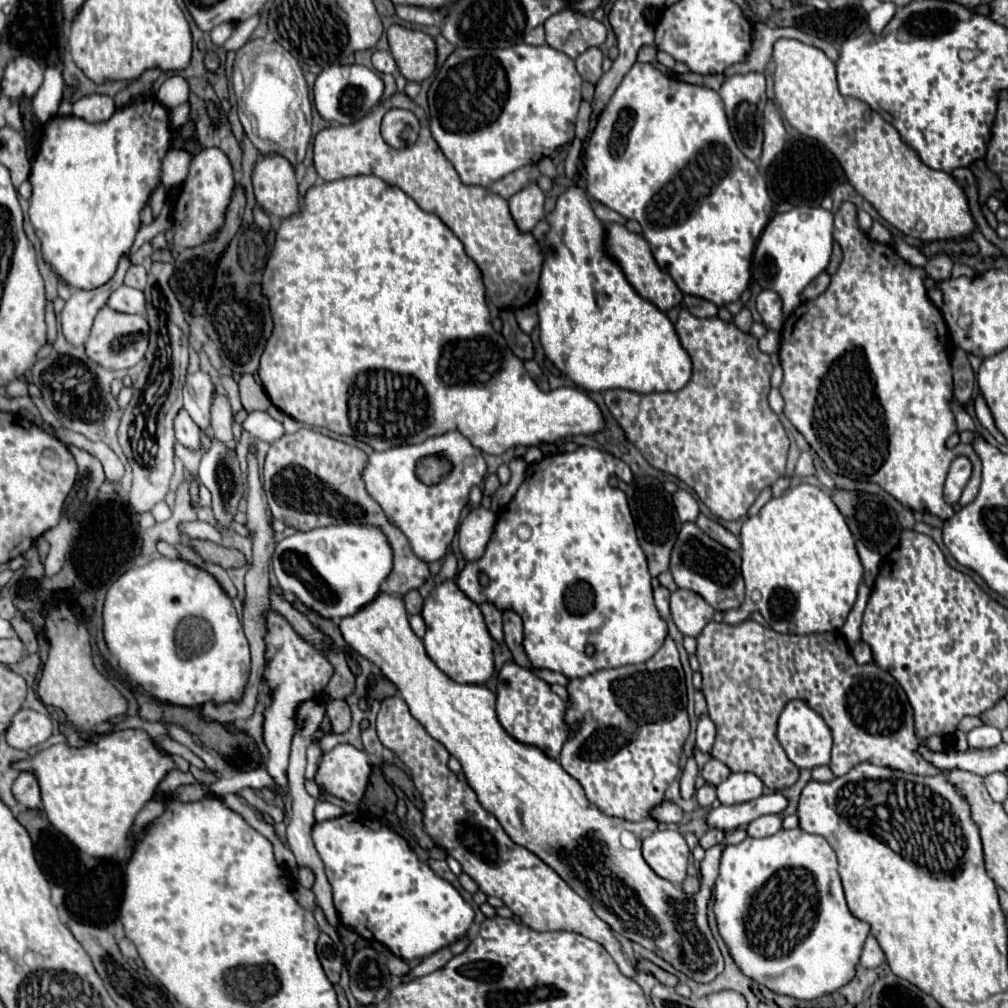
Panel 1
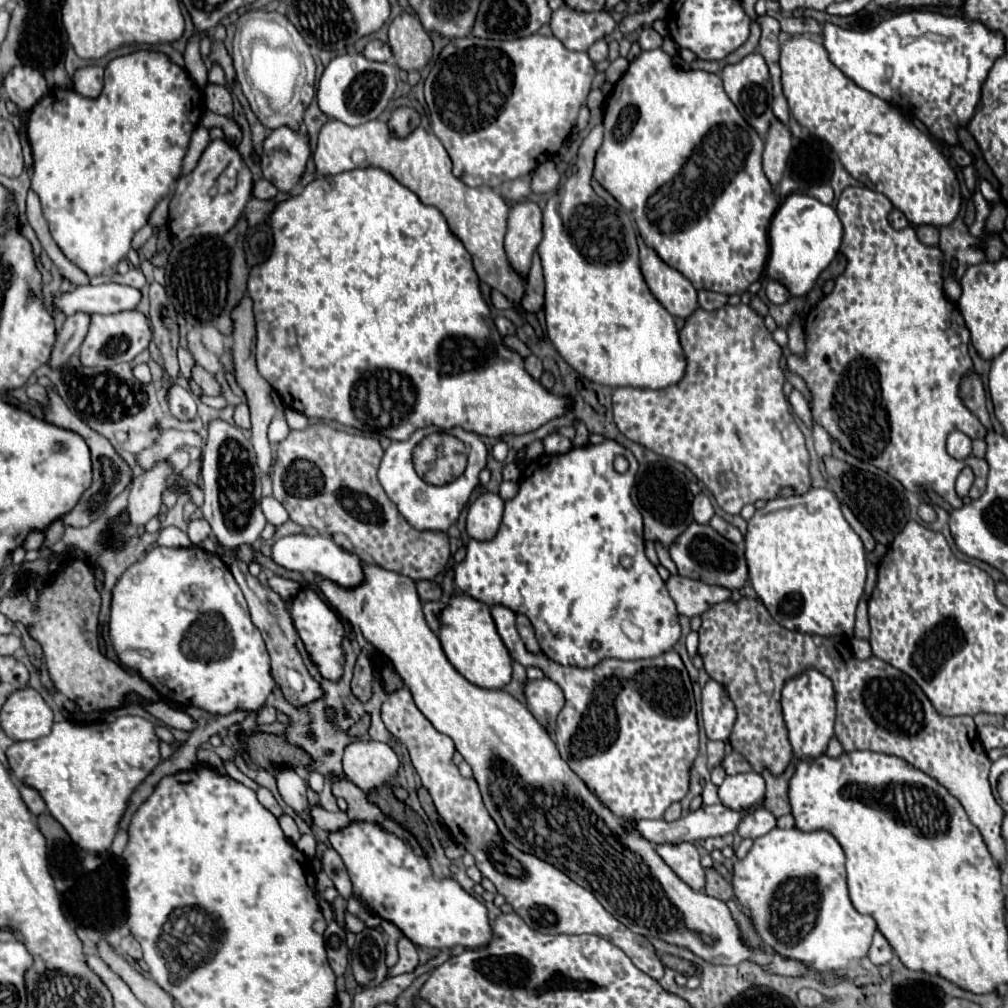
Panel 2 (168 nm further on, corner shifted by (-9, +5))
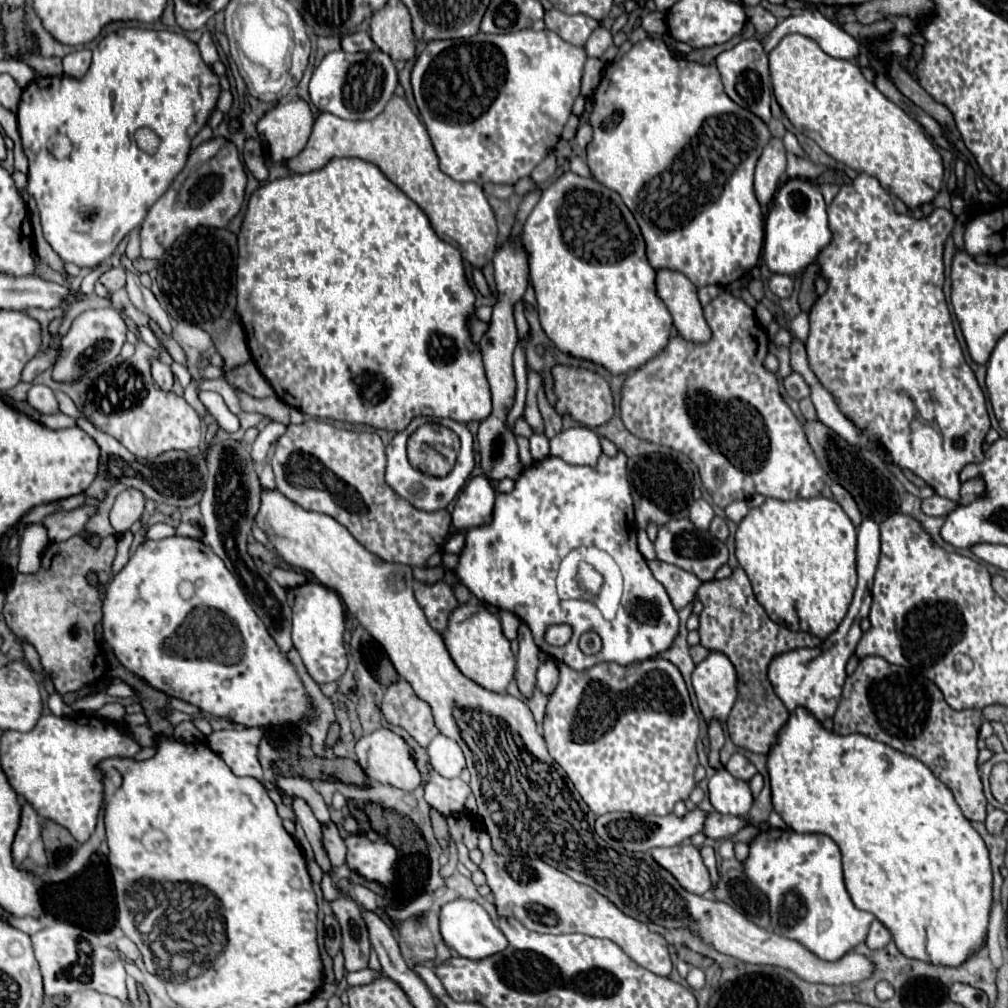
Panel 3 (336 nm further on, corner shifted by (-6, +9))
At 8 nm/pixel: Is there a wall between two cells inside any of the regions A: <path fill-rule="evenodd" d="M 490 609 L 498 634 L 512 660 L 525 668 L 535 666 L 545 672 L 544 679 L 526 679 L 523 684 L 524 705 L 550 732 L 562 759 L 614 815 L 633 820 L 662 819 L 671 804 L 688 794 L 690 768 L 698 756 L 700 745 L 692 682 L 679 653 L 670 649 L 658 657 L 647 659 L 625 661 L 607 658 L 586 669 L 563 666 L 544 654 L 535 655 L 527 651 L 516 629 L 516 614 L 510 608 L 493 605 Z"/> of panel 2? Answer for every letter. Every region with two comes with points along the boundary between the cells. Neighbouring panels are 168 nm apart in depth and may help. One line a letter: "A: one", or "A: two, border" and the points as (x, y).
A: two, border (546, 677), (550, 678), (564, 695), (564, 704), (556, 717), (557, 726), (551, 735)

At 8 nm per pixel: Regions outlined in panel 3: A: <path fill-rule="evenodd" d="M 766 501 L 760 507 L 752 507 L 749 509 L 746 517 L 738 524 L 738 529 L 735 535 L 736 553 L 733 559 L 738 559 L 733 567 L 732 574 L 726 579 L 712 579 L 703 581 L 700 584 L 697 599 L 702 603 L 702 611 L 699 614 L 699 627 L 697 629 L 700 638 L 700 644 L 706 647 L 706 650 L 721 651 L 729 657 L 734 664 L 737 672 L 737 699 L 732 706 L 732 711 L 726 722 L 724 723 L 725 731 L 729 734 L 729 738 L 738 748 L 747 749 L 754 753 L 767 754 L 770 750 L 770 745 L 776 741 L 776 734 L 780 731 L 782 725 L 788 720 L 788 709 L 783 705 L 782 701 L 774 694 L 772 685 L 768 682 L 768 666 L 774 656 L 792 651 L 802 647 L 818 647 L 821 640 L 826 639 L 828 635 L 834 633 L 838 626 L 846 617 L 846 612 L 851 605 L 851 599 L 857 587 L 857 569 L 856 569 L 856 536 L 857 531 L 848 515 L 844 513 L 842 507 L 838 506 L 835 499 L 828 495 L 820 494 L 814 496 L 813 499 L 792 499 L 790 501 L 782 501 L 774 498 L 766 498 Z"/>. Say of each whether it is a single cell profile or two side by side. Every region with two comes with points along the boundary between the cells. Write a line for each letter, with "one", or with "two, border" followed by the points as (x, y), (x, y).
A: two, border (735, 565), (745, 573), (755, 599), (774, 621), (792, 630), (810, 632), (820, 640)

